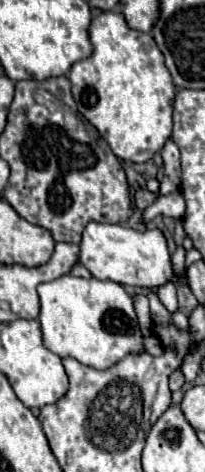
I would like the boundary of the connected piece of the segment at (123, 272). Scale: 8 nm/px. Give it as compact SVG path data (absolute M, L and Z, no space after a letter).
M89 223L83 231L79 249L81 249L79 263L83 263L91 271L91 275L103 281L109 279L109 281L117 281L129 287L159 289L165 283L179 285L179 279L181 279L181 275L173 271L171 255L167 249L167 239L161 229L137 231L127 225Z

